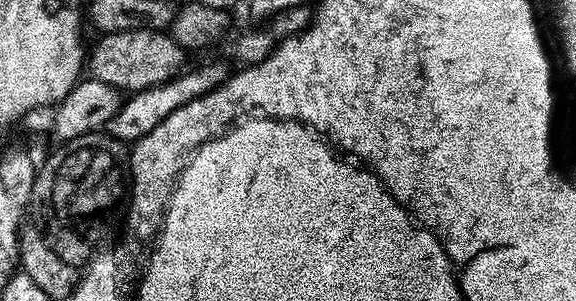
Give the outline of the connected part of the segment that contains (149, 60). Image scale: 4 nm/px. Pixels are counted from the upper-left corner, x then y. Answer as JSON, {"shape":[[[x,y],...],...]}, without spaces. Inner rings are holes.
{"shape":[[[141,28],[140,30],[128,30],[127,32],[108,32],[105,33],[101,37],[102,41],[99,42],[98,45],[95,46],[94,49],[89,49],[88,52],[88,72],[93,79],[99,80],[100,82],[108,82],[112,87],[117,88],[119,90],[127,90],[128,88],[131,93],[141,92],[144,88],[157,88],[159,84],[165,83],[166,80],[173,80],[175,76],[179,75],[183,71],[184,65],[182,63],[185,62],[187,53],[182,49],[181,46],[178,45],[174,41],[174,37],[167,34],[165,31],[153,32],[152,30],[148,30],[147,28]]]}

